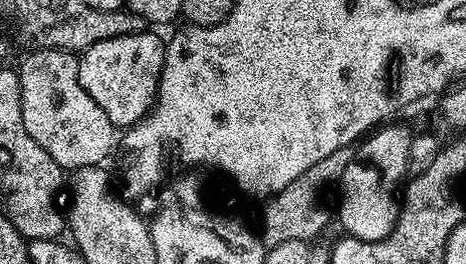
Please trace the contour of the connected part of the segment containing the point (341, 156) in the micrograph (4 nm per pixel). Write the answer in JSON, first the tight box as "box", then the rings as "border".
{"box":[259,146,354,247],"border":[[[347,146],[331,152],[331,156],[319,160],[319,164],[311,164],[311,168],[303,172],[303,176],[295,176],[295,180],[291,180],[287,188],[283,188],[266,201],[269,203],[261,214],[261,230],[259,229],[259,237],[266,247],[283,244],[283,240],[303,240],[304,242],[313,240],[317,234],[317,222],[309,217],[317,206],[317,197],[332,178],[333,181],[341,179],[353,155],[354,151]]]}

